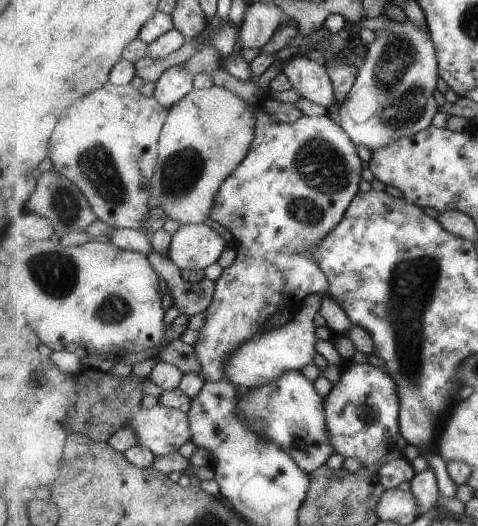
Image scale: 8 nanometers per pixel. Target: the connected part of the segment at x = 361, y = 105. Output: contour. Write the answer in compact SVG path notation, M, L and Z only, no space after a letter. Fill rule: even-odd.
M387 19L384 29L376 30L376 39L368 45L364 65L357 71L357 78L348 94L348 99L341 105L339 124L348 133L356 145L364 145L373 153L378 148L386 147L403 137L415 136L432 125L439 106L434 97L440 79L438 50L427 25L418 27L414 21Z

